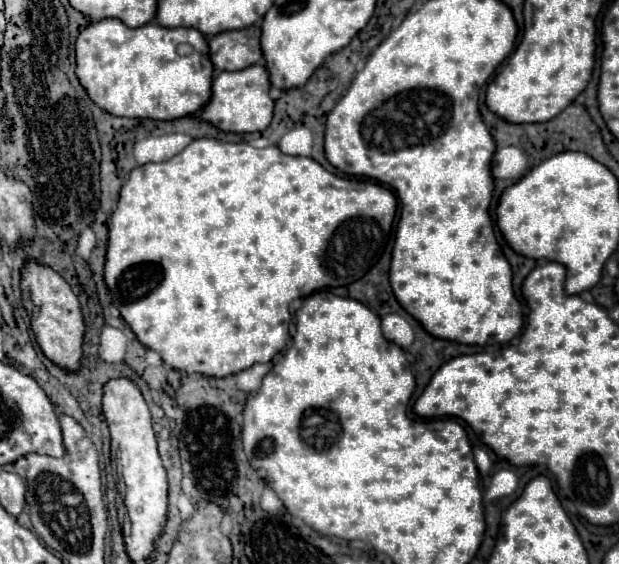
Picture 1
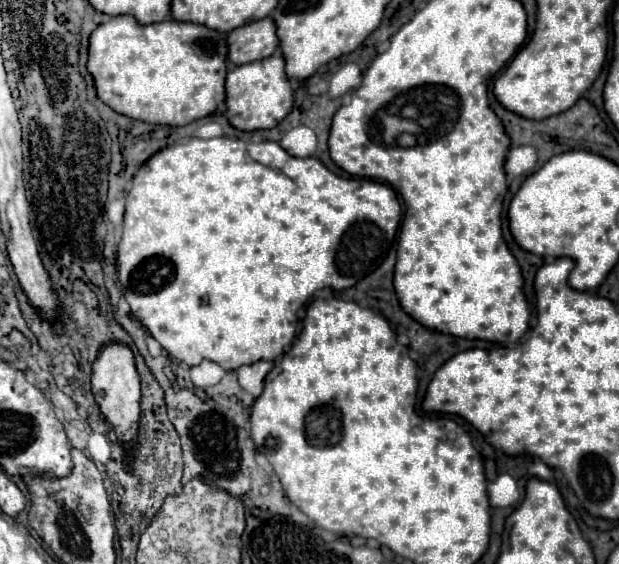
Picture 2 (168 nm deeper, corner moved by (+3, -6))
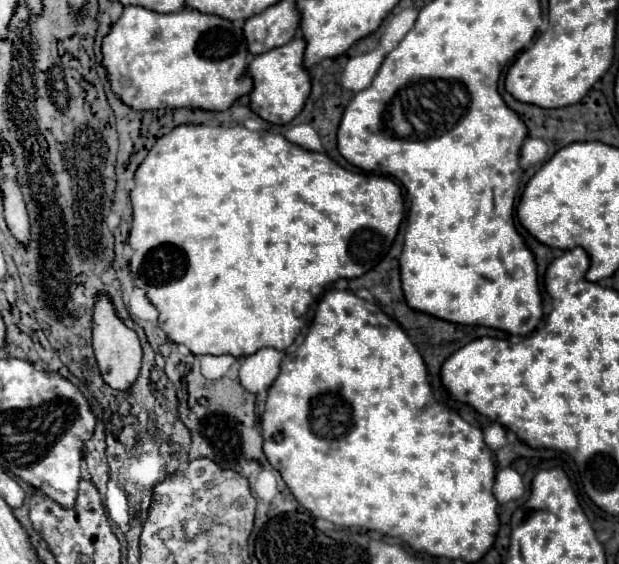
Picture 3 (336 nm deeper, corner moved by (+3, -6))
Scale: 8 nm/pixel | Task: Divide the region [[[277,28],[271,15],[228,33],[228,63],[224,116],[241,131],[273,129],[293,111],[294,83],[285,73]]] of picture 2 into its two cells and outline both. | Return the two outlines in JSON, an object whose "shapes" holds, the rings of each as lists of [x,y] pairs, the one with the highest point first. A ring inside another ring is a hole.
{"shapes":[[[[271,15],[239,26],[228,33],[229,66],[264,60],[279,52],[277,28]]],[[[281,52],[264,60],[229,66],[226,77],[224,116],[230,125],[241,131],[273,129],[293,111],[294,83],[285,73]]]]}

